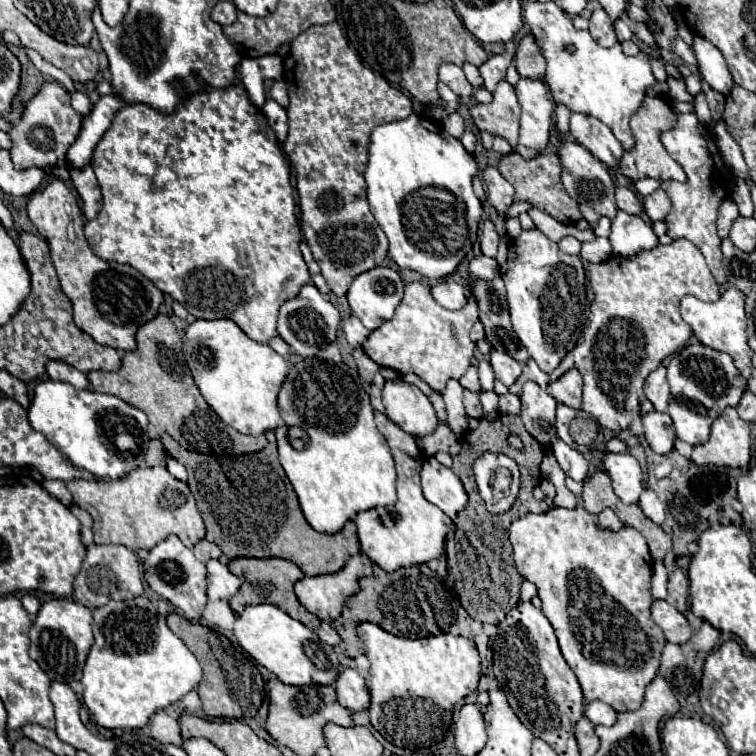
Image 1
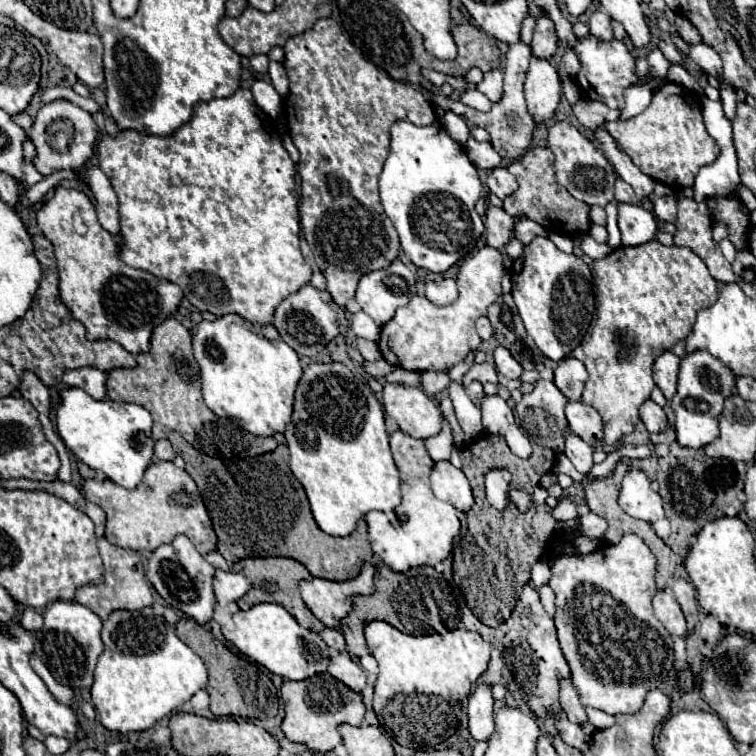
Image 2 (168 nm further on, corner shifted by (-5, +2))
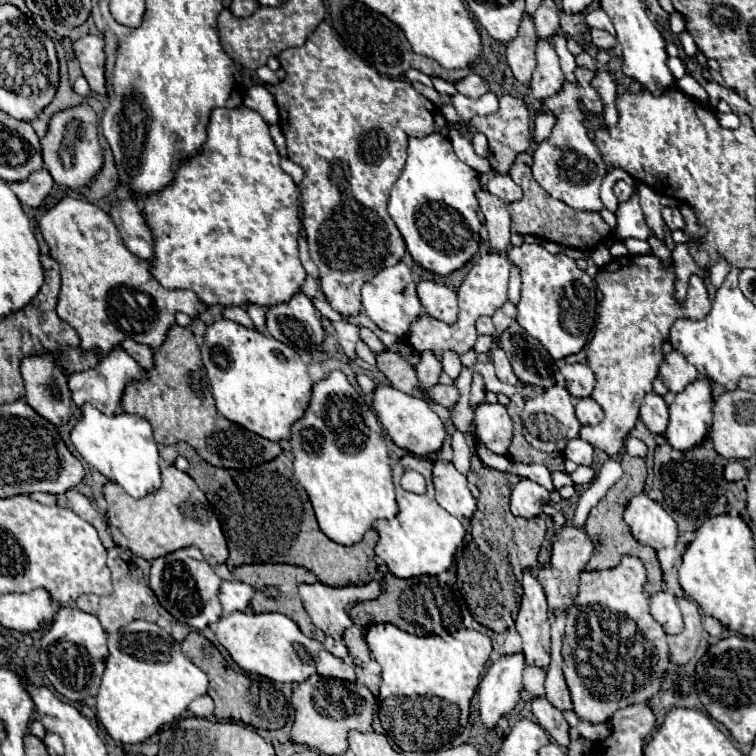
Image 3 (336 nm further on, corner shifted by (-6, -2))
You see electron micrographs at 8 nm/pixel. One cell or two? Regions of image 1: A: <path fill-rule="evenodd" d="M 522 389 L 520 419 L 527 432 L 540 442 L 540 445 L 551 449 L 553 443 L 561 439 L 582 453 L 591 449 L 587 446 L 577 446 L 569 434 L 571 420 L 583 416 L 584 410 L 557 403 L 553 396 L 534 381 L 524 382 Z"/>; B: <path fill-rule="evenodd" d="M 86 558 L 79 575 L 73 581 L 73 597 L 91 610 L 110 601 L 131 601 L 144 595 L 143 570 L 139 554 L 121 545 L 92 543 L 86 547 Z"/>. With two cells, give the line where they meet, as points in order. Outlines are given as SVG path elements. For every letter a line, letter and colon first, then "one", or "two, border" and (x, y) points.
A: two, border (558, 403), (555, 407), (554, 424), (558, 438)
B: one

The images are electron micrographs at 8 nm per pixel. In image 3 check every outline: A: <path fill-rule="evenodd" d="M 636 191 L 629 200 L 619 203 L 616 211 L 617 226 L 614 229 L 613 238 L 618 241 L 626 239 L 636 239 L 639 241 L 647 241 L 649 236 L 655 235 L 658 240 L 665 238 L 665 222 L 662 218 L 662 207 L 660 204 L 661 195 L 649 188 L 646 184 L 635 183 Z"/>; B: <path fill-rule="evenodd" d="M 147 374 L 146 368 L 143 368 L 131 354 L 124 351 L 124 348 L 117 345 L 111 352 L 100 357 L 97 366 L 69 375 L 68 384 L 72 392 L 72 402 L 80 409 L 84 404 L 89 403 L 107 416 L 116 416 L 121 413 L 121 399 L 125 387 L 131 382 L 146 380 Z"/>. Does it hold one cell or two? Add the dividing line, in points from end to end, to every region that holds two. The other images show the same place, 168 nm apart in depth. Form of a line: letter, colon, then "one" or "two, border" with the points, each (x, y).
A: two, border (636, 191), (644, 221), (652, 234)
B: one

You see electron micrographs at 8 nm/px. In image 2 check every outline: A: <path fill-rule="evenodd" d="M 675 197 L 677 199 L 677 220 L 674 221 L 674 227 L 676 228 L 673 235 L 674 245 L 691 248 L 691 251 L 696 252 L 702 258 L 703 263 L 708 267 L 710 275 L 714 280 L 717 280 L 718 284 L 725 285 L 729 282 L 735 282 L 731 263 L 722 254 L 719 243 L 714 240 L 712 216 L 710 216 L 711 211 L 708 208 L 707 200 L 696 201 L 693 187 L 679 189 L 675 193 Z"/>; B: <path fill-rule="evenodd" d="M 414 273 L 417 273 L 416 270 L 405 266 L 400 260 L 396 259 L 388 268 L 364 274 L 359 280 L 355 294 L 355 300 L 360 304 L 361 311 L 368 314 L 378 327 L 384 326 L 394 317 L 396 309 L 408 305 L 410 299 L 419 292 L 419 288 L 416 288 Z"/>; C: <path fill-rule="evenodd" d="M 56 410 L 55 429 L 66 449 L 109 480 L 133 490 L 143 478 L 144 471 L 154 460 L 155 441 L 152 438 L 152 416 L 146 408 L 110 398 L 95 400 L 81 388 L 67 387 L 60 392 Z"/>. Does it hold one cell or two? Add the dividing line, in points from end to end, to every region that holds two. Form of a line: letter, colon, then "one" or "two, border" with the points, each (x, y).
A: one
B: one
C: one

